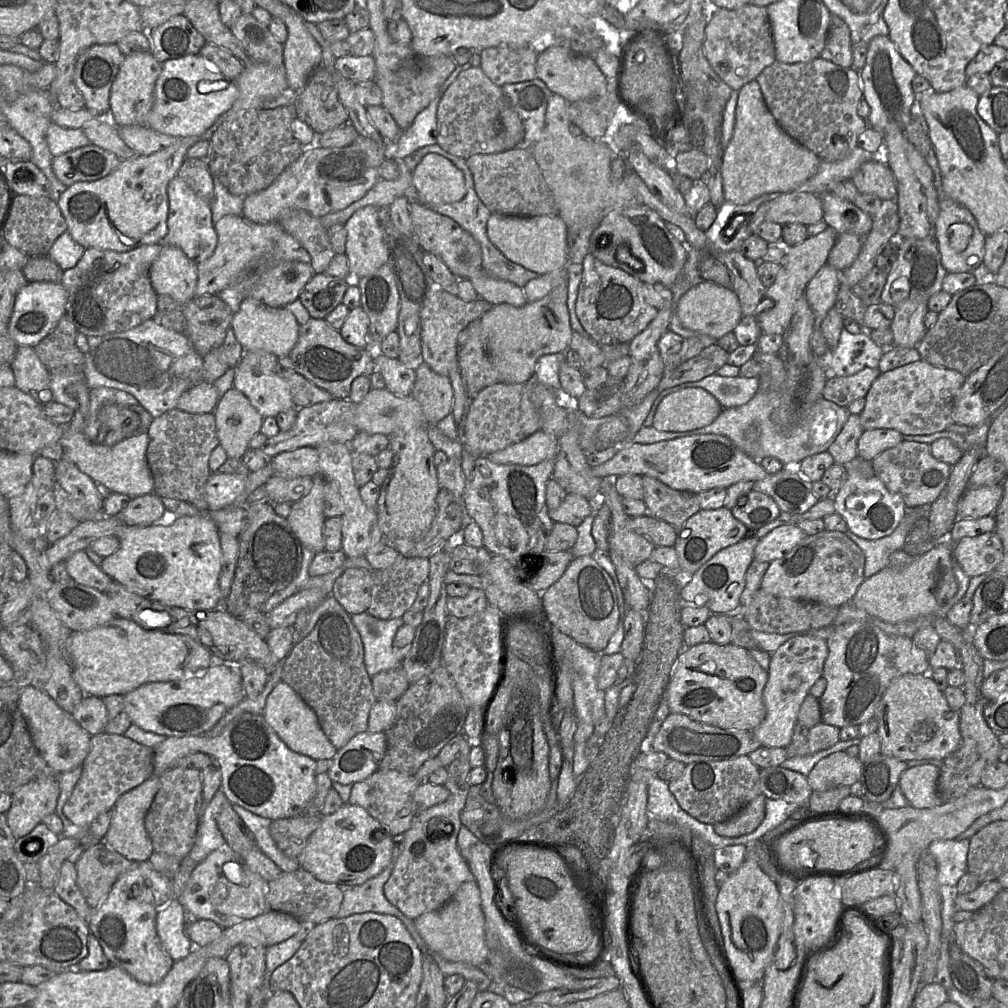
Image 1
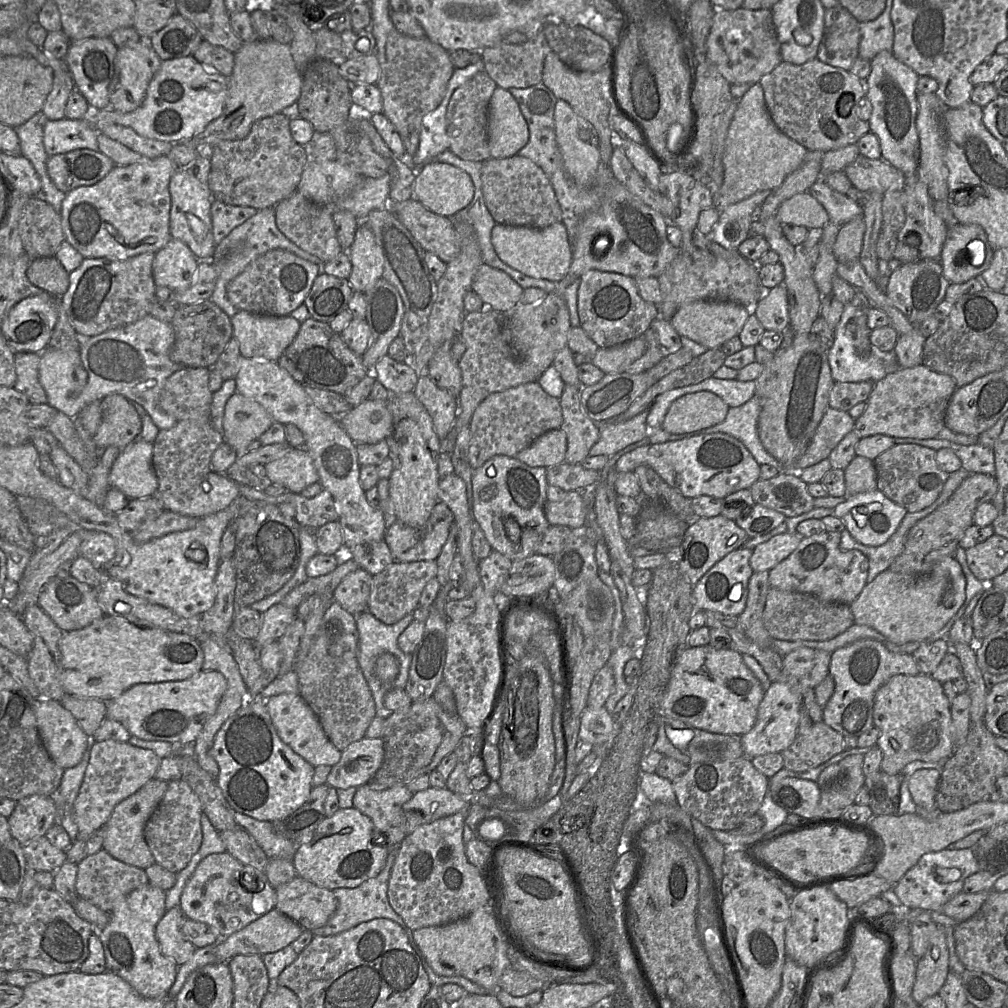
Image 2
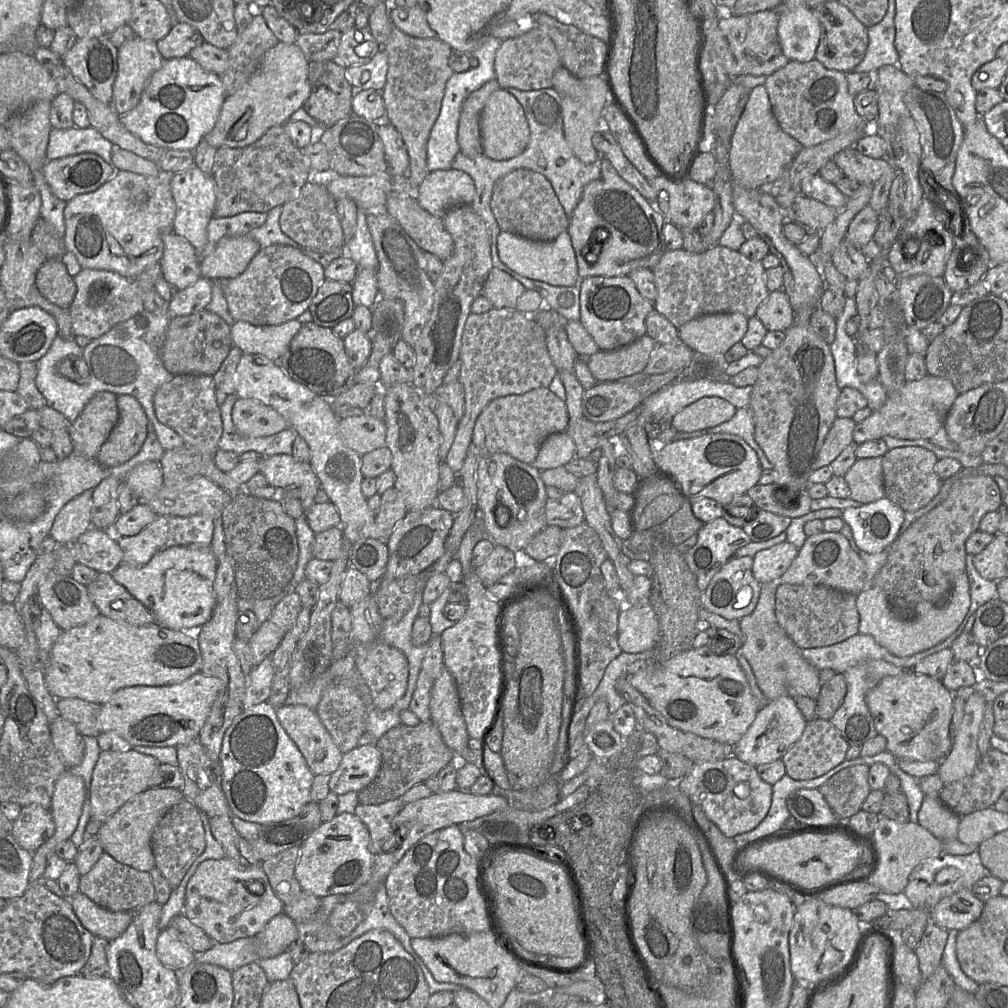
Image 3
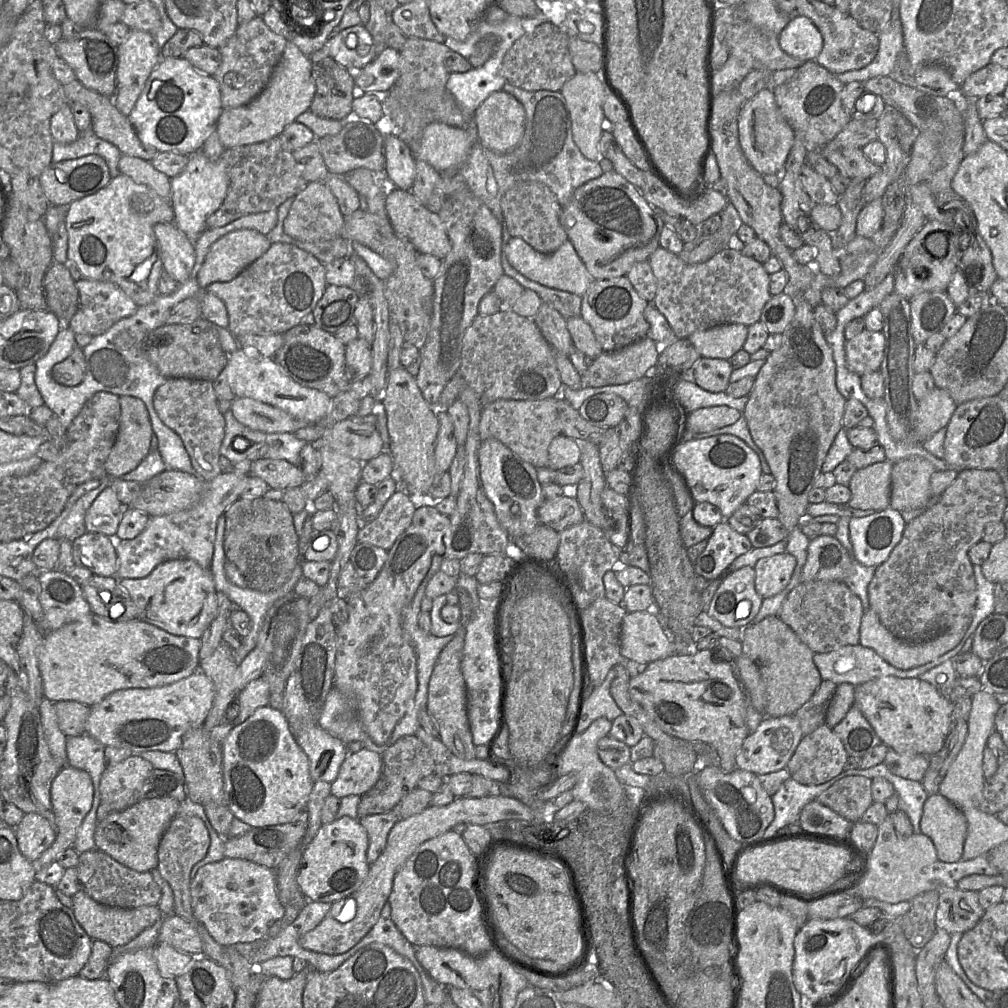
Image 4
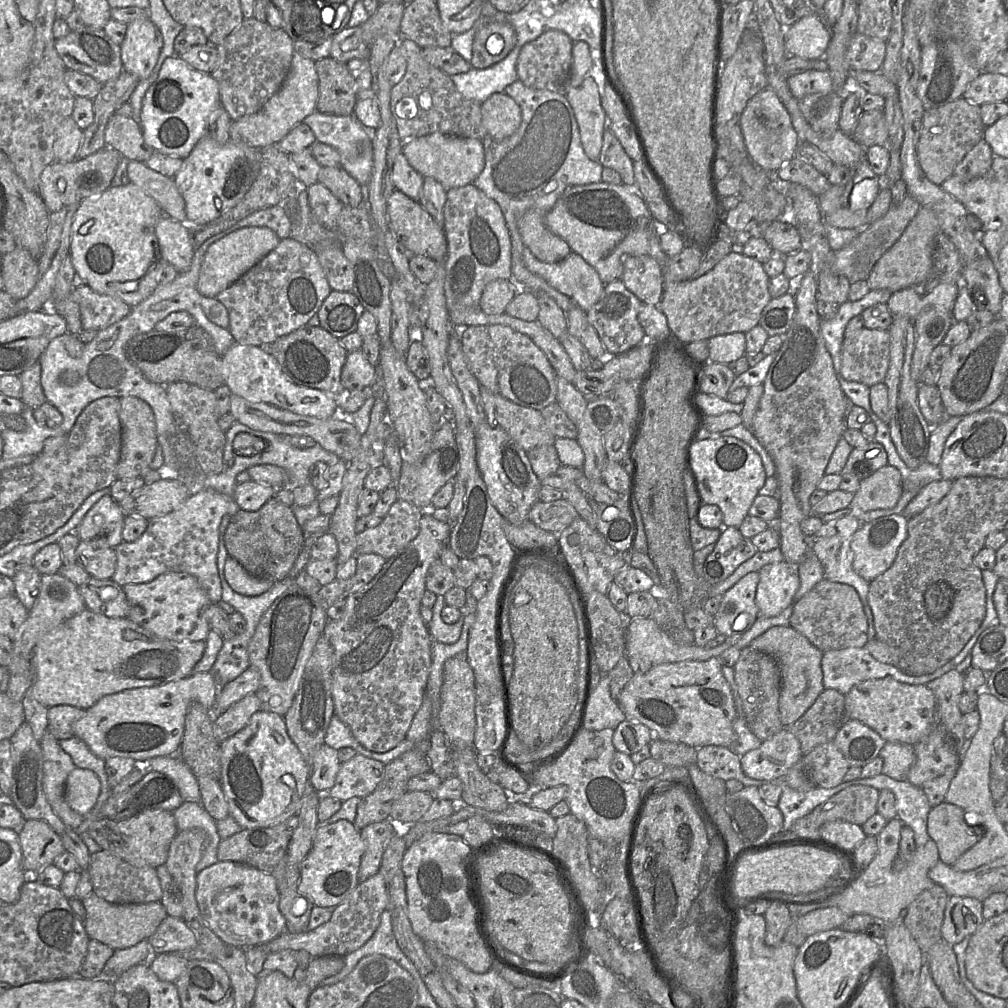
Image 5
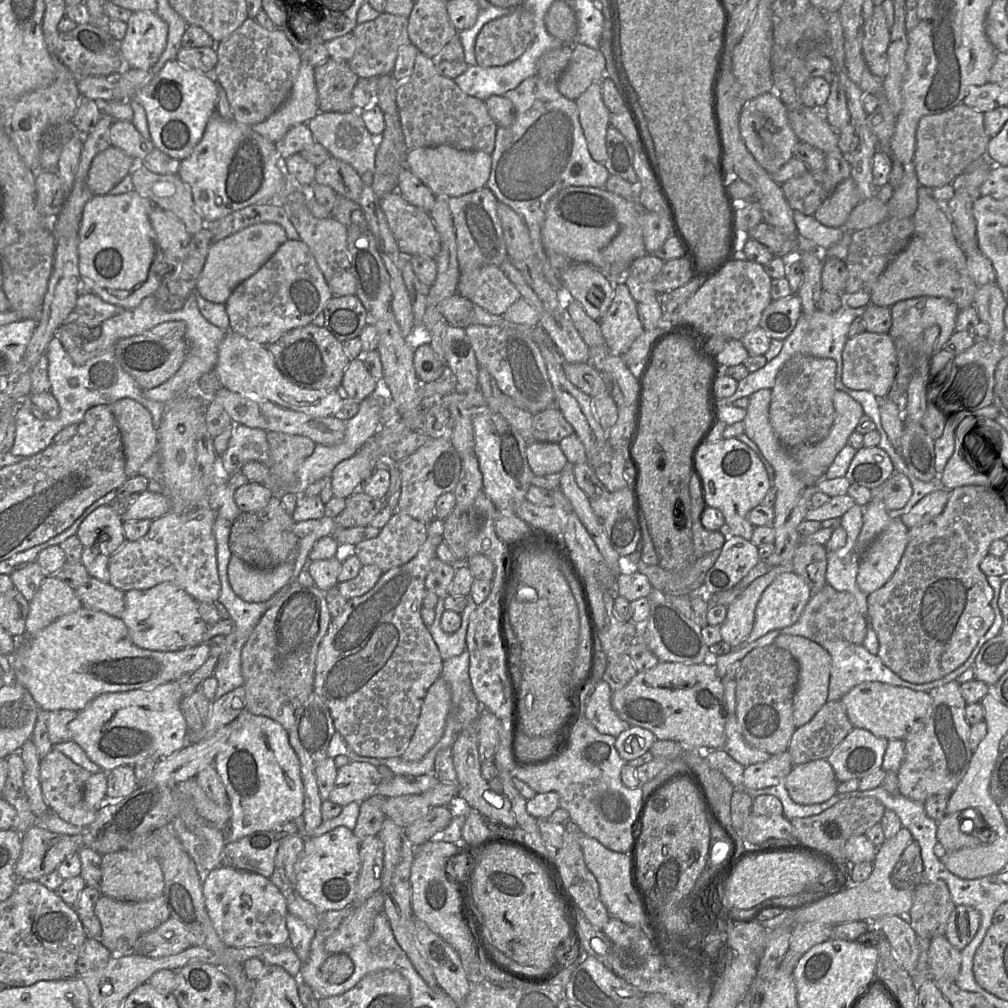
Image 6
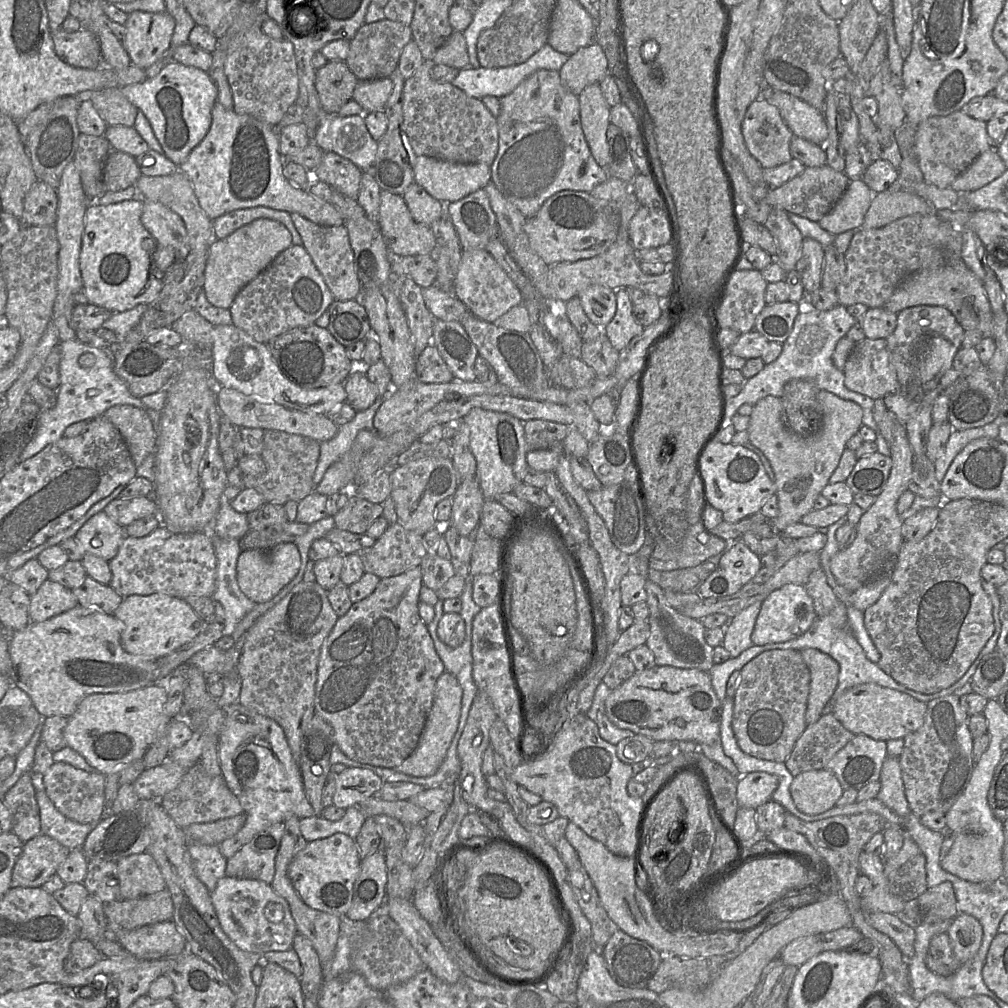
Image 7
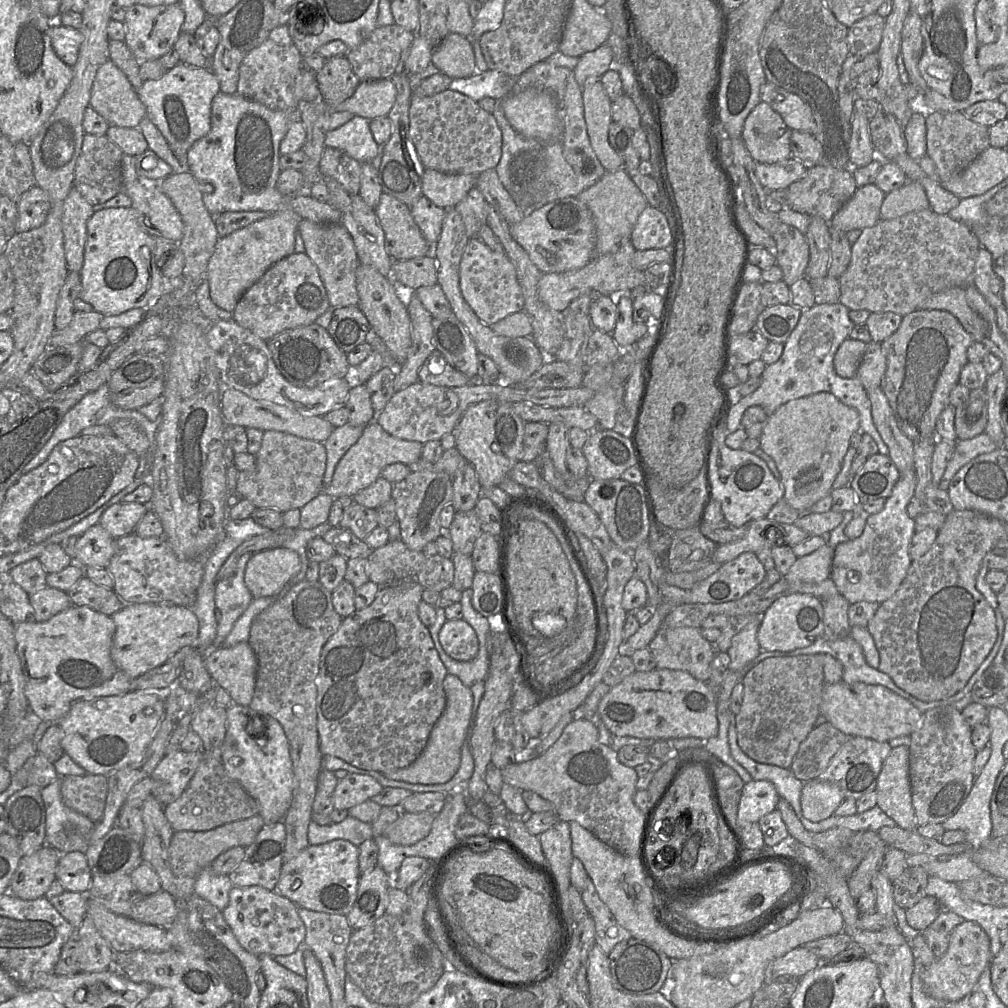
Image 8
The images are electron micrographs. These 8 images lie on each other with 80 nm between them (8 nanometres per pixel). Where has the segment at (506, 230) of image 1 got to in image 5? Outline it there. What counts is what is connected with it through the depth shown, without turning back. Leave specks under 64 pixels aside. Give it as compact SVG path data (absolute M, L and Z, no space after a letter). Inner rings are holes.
M524 246L522 261L531 273L568 296L585 312L595 305L603 294L605 284L597 271L574 252L559 262L545 263Z

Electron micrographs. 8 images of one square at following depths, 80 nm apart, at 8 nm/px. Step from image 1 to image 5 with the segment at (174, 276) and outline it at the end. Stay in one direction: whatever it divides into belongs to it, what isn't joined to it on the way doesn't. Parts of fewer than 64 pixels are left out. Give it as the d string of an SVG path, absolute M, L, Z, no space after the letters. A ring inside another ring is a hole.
M165 215L157 222L155 234L163 261L173 265L178 273L187 271L195 252L190 225Z

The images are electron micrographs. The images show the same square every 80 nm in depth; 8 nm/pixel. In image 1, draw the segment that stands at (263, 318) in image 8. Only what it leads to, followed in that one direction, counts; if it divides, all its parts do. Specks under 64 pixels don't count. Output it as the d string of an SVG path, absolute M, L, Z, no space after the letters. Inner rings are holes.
M298 261L282 262L267 269L259 276L247 298L256 299L272 308L285 307L287 304L299 299L302 289L314 274L315 272L308 263Z

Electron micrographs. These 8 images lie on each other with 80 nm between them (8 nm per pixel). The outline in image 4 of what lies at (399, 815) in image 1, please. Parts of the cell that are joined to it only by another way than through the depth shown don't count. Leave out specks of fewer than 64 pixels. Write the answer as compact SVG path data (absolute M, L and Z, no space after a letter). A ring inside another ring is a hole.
M396 809L383 814L374 814L359 818L369 837L367 860L370 865L384 851L389 833L399 819Z

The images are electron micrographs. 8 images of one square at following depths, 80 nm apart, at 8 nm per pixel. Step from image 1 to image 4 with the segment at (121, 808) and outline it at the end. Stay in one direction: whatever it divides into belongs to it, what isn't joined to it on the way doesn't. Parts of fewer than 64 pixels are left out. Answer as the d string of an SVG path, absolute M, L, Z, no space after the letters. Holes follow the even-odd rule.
M170 797L151 798L109 813L96 824L94 832L96 848L137 872L150 872L156 869L161 836L178 814L179 804L180 802Z

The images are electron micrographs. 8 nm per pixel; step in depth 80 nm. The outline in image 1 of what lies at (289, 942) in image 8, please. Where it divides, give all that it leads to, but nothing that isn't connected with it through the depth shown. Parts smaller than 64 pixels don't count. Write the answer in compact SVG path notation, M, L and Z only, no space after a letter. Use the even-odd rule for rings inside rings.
M231 848L212 851L192 871L180 903L192 920L211 920L221 928L231 928L268 910L266 882Z

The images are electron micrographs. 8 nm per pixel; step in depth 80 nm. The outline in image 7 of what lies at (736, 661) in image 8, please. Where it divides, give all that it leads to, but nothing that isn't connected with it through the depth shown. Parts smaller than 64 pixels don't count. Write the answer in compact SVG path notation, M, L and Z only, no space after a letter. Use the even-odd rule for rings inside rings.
M756 602L729 620L724 629L723 646L729 652L730 658L738 657L753 645L751 635L760 608L761 603Z

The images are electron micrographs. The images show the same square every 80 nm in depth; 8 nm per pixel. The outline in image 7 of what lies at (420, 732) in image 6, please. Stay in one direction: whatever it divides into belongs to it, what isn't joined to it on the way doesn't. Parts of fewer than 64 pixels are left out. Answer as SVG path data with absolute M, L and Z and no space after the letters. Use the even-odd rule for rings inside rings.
M445 671L438 677L435 684L433 704L417 747L399 766L392 769L415 777L428 777L437 772L458 728L462 695L463 690L454 675Z

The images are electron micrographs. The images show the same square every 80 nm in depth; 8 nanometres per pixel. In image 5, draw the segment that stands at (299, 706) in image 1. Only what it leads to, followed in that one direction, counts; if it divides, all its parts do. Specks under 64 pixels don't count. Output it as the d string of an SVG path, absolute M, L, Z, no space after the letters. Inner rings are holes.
M326 743L315 752L310 773L310 784L320 797L326 795L334 786L341 765L338 750L331 748Z

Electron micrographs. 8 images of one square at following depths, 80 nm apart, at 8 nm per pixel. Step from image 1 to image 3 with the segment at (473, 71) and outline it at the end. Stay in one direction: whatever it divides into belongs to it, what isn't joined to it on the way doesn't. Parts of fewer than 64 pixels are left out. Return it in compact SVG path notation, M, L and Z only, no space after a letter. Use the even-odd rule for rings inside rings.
M496 79L490 80L470 93L462 104L457 142L460 152L468 157L484 154L480 132L481 113L489 96L499 87Z

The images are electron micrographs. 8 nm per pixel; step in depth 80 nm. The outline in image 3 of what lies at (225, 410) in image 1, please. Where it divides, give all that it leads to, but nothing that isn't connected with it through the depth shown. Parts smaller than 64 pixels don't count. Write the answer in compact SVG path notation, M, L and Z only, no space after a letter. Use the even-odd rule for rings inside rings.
M237 397L232 419L239 433L251 438L273 435L289 428L288 422L275 409L249 398Z

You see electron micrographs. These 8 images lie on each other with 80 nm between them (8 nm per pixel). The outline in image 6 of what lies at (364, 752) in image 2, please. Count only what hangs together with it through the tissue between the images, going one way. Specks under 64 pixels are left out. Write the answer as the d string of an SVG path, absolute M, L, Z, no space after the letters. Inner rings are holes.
M350 762L338 769L329 800L342 807L353 801L363 802L376 793L382 779L393 776L386 765L377 768L368 762Z

